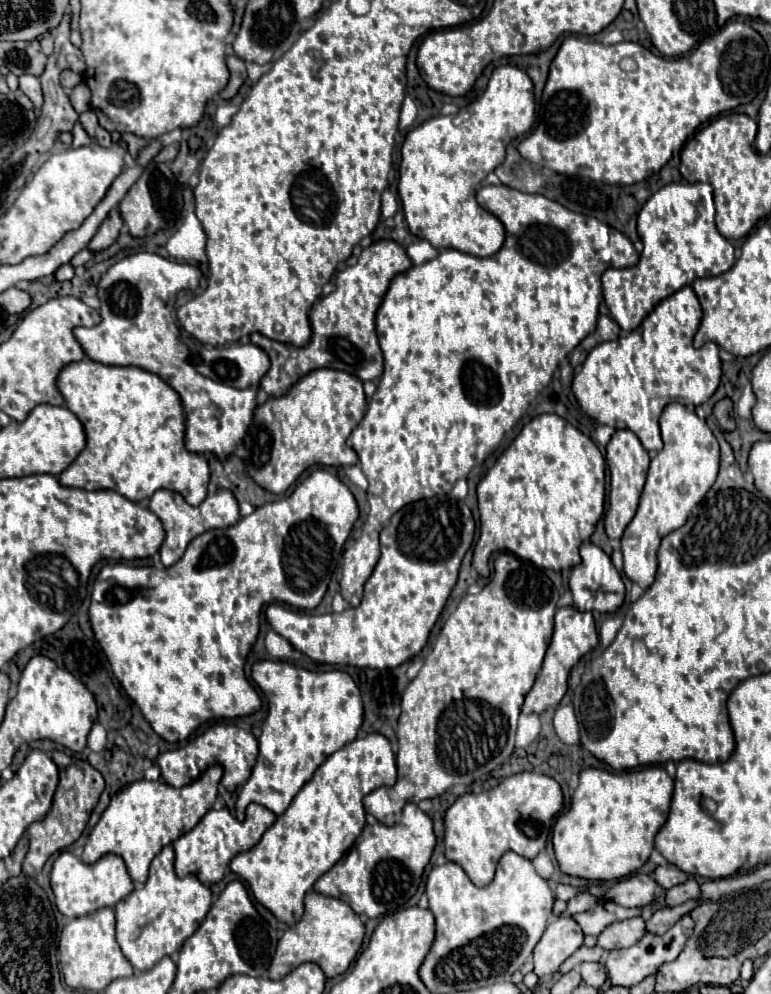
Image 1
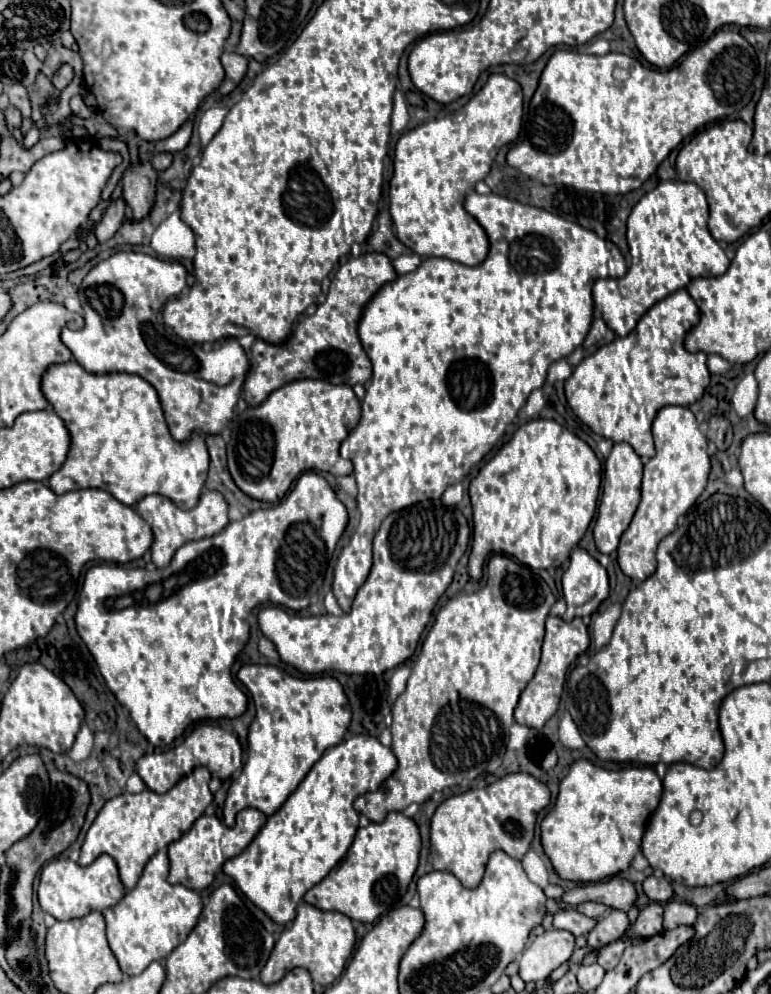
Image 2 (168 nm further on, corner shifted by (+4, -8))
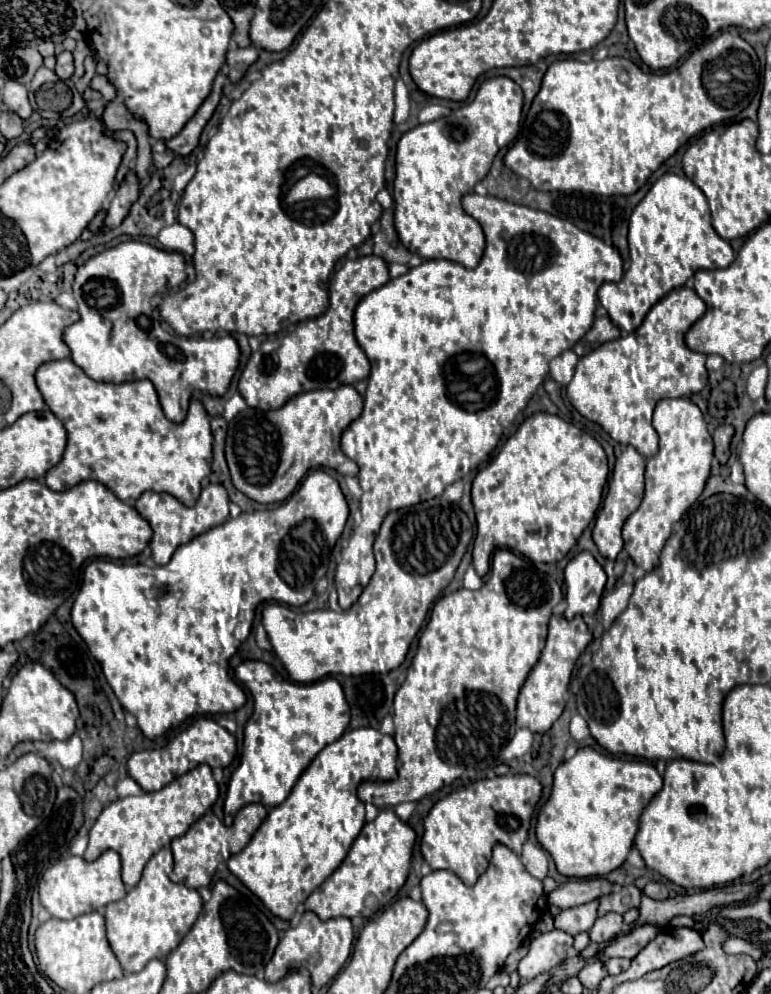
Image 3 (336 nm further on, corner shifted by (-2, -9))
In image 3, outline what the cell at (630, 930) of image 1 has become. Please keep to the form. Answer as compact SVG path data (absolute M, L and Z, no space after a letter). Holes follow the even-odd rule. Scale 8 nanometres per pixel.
M605 914L605 916L599 916L593 924L593 928L589 930L589 938L591 942L605 942L609 940L611 936L615 936L617 932L623 930L623 918L621 914Z

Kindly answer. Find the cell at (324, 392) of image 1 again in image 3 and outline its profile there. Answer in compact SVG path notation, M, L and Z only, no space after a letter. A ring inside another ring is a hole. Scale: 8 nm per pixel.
M339 386L335 390L323 388L323 390L311 390L293 396L285 406L277 410L253 410L247 408L239 412L231 422L225 438L225 458L227 466L231 472L231 480L237 490L241 490L245 496L249 496L255 502L261 504L275 504L283 502L285 498L291 496L291 492L297 488L301 478L311 470L311 468L333 468L341 472L343 476L357 476L359 468L353 460L349 460L339 446L343 430L359 418L363 410L363 398L353 386Z

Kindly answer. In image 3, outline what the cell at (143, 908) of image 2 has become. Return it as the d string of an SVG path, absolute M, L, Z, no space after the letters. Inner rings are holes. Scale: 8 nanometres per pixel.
M163 846L147 862L143 876L135 888L131 888L125 898L111 902L105 908L107 940L113 944L113 952L125 972L143 970L149 960L165 960L171 950L179 944L179 938L191 930L191 922L199 916L203 900L197 890L169 880L173 870L171 846Z

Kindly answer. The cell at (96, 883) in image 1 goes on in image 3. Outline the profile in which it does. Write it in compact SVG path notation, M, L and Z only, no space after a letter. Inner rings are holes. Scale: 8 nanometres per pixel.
M115 850L103 852L95 862L87 862L81 856L67 856L51 864L39 882L39 900L53 918L69 920L93 910L101 910L109 902L123 898L125 886L121 882L121 862Z

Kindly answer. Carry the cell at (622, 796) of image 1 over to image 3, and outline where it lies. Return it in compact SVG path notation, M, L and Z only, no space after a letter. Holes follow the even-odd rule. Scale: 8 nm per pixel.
M591 746L579 748L573 758L557 766L551 796L537 814L535 836L551 854L559 874L569 878L609 874L625 862L639 816L661 786L663 778L647 762L605 756Z

